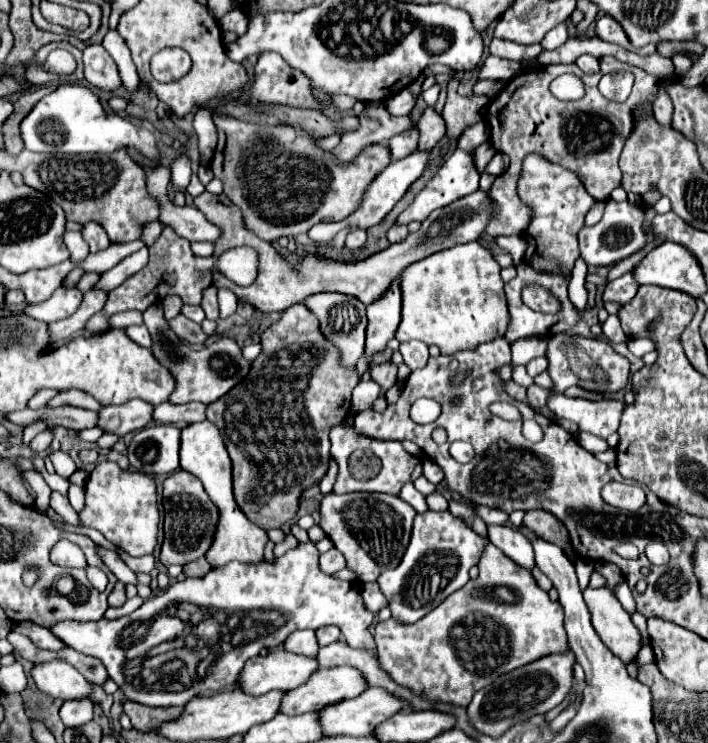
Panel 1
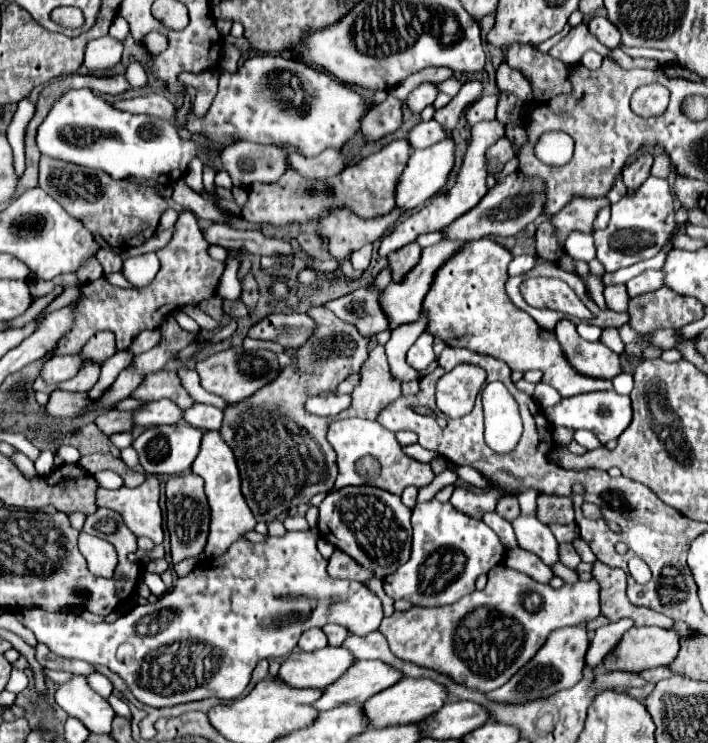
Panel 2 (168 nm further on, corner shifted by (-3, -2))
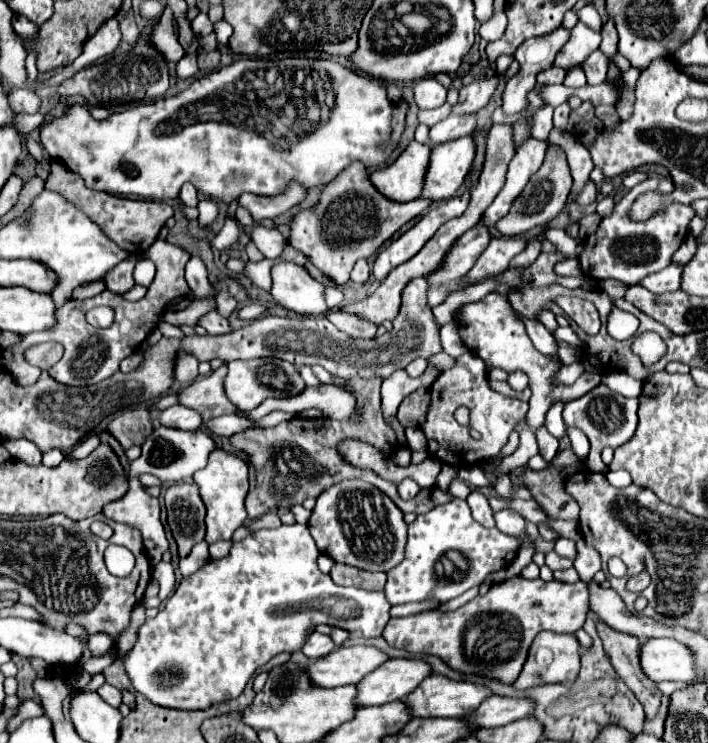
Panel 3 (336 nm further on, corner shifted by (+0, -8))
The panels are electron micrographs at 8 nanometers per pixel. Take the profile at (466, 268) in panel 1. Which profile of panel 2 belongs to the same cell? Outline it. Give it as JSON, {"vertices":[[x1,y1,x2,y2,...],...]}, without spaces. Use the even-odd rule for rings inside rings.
{"vertices":[[490,238,474,240,464,254,456,254,448,266,442,266,436,272,436,282,432,282,428,298,424,298,424,310,430,320,426,330,432,330,432,334,440,336,448,346,460,346,498,358,506,362,510,370,540,370,542,382,556,388,564,398,584,392,610,390,610,380,580,374,566,360,556,334,542,330,532,316,512,304,504,290,508,280,506,268,512,258,514,256,508,248]]}

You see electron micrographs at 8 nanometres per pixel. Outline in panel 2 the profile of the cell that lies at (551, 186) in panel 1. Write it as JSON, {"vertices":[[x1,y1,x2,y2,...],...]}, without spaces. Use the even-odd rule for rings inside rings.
{"vertices":[[574,198,570,206,564,206,554,218,552,224,558,228,560,242,566,240,566,236,574,230,580,232,592,232,592,222,596,218,596,212,602,206,608,206,610,202,606,198]]}

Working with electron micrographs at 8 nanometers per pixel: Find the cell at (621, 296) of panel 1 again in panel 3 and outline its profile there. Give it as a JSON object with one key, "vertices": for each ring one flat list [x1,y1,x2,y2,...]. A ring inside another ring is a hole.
{"vertices":[[671,264,669,268,663,268,661,272,655,272,653,276,645,276,645,280,641,280,641,286,653,294,675,292,679,290,679,284,681,284,681,266,677,264]]}

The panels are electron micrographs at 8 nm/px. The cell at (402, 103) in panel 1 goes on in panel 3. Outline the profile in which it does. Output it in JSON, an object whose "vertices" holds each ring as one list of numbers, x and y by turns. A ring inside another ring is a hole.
{"vertices":[[421,78,415,88,415,104,421,110,433,110,439,108,445,102,445,94,447,90,433,78]]}

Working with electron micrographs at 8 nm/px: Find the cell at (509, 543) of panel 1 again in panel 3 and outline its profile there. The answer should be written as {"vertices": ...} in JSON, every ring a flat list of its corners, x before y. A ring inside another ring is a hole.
{"vertices":[[471,492,469,498,467,498,467,504,473,512,473,518,481,524,481,526,487,526,487,528,493,528,495,526,495,520,493,520,493,510,487,502,487,498,481,494,481,492]]}

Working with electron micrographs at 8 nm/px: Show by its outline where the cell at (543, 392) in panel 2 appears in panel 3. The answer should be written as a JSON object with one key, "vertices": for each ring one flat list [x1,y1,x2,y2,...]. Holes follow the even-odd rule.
{"vertices":[[561,401,555,402,546,414,545,427,555,438,562,439,566,434,566,427,562,418,564,403]]}

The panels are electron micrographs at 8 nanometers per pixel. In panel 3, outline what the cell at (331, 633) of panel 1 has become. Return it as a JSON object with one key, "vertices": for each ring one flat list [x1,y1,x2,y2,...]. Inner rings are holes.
{"vertices":[[319,626,319,628,317,628,317,632,327,634,327,636,333,640,335,648,337,648,337,646,341,646,341,644,343,644,343,642,349,638,349,632,341,630,341,628,333,628,333,626]]}

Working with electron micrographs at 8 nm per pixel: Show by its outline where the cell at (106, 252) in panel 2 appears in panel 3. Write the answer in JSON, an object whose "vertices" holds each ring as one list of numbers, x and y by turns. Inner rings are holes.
{"vertices":[[123,260,121,264,117,264,117,266,113,266,107,274,105,274,105,278,103,278,103,282,105,282,105,286,111,290,111,292,117,292,117,294,125,294,127,290,131,290,133,288,133,266,135,266,135,262,137,260]]}

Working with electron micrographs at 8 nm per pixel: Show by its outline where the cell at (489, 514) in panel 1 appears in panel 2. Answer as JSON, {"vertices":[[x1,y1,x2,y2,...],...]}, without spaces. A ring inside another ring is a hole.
{"vertices":[[516,494,502,496,502,502,498,502,498,506,496,506,496,512,498,512,500,516,504,516,506,520,512,520,512,518,516,518,516,514,520,514,518,496,516,496]]}

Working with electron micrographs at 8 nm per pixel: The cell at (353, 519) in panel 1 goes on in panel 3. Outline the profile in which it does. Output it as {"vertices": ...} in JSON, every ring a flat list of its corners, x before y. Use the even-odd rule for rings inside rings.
{"vertices":[[359,478,343,480,327,488,317,498,309,518,309,530,323,554,335,562,343,562,361,570,389,572,405,558,407,524,403,520,403,512,379,488]]}

